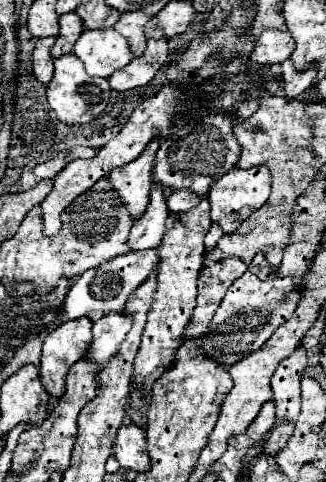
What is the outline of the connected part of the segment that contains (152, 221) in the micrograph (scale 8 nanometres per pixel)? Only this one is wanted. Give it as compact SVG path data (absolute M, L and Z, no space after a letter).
M158 186L152 188L148 210L142 214L142 218L132 226L128 236L128 248L130 252L140 252L146 248L158 248L160 238L164 236L164 220L168 216L166 210L166 194Z

